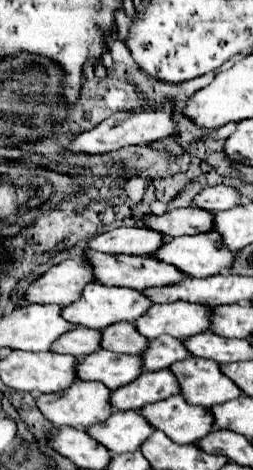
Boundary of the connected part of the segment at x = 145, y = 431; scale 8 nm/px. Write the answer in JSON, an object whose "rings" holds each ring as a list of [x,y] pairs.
{"rings":[[[113,410],[113,414],[101,422],[101,426],[89,426],[85,432],[101,442],[101,446],[105,446],[109,452],[123,454],[139,450],[139,446],[151,436],[153,426],[133,410]]]}

